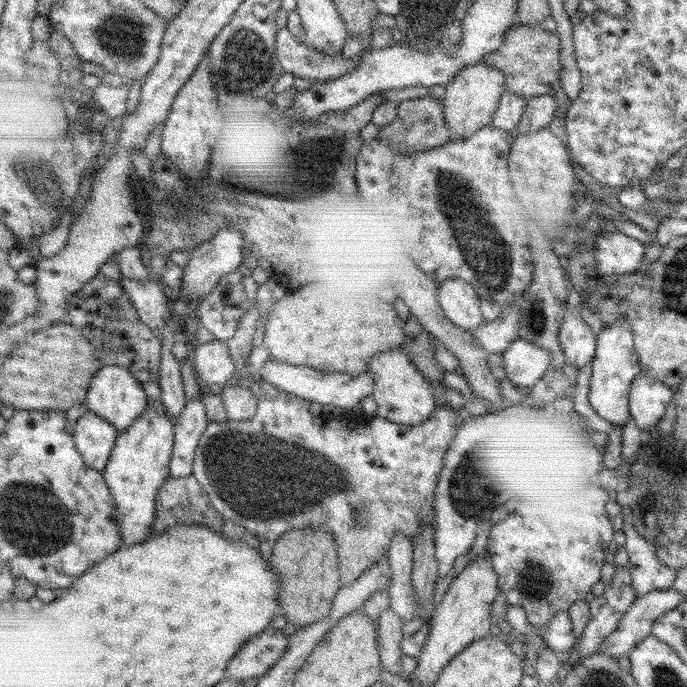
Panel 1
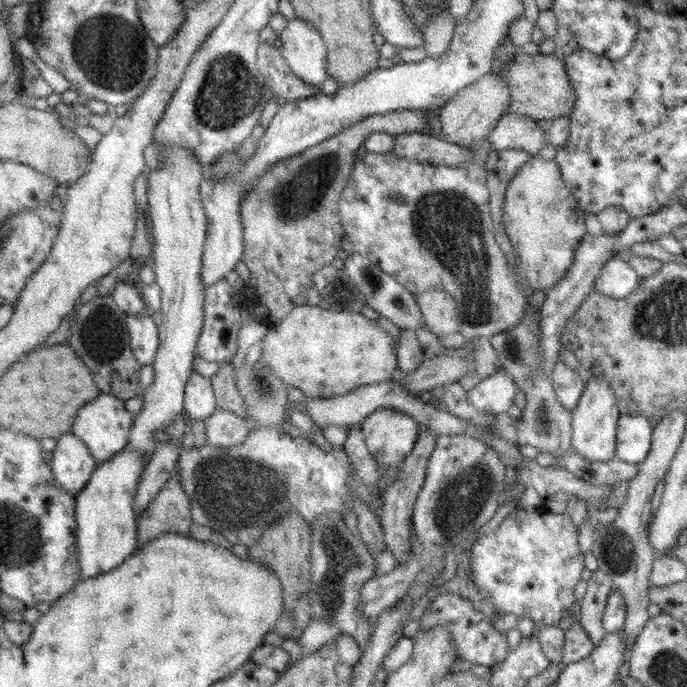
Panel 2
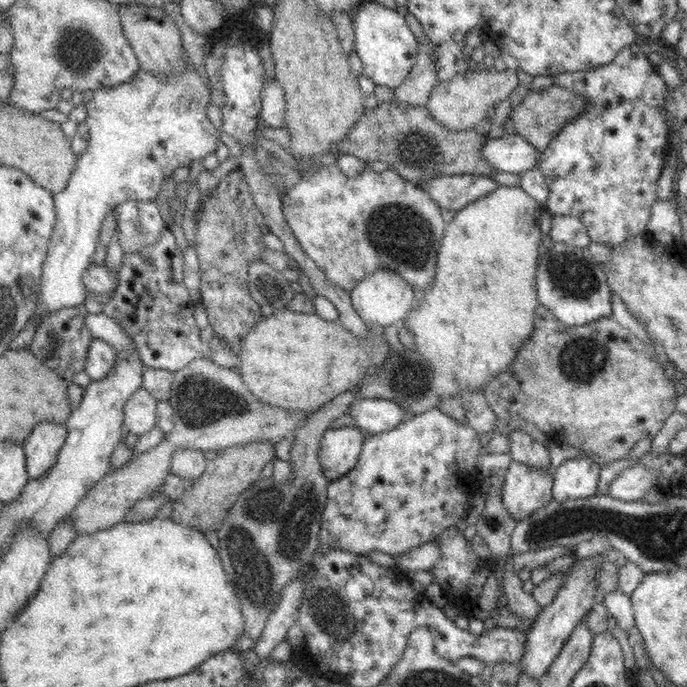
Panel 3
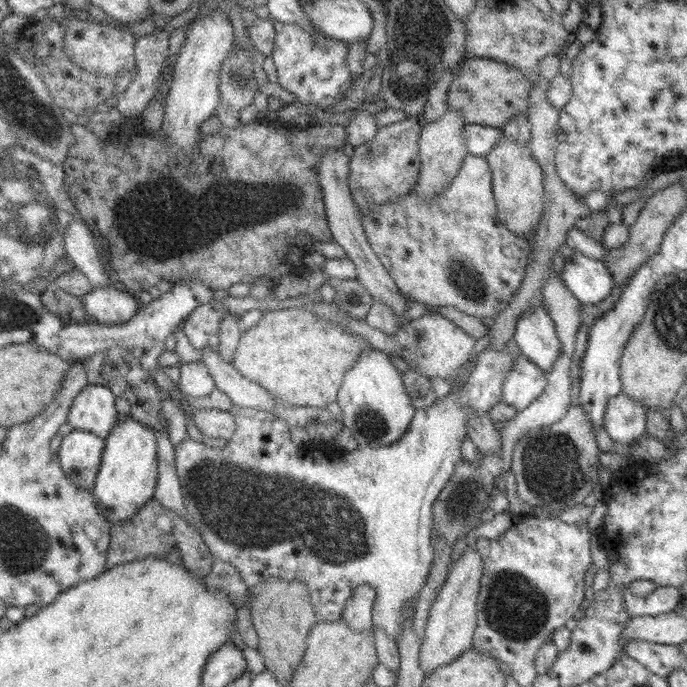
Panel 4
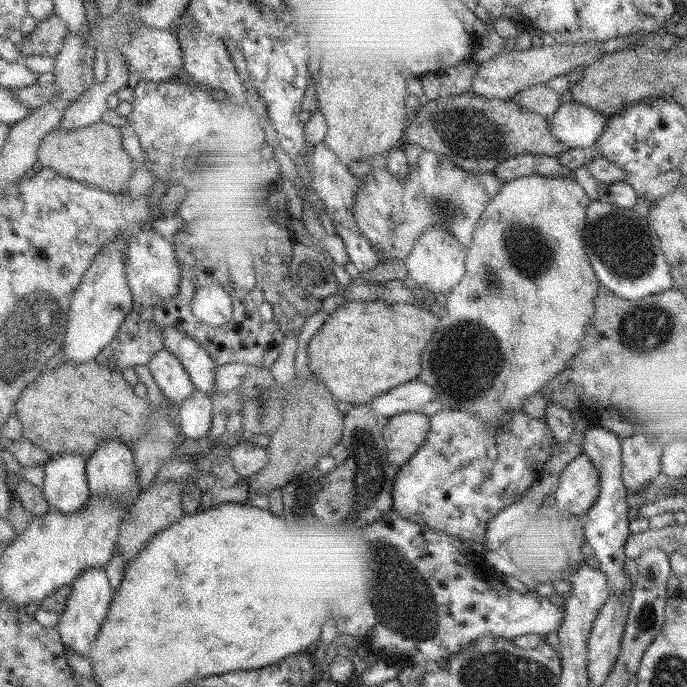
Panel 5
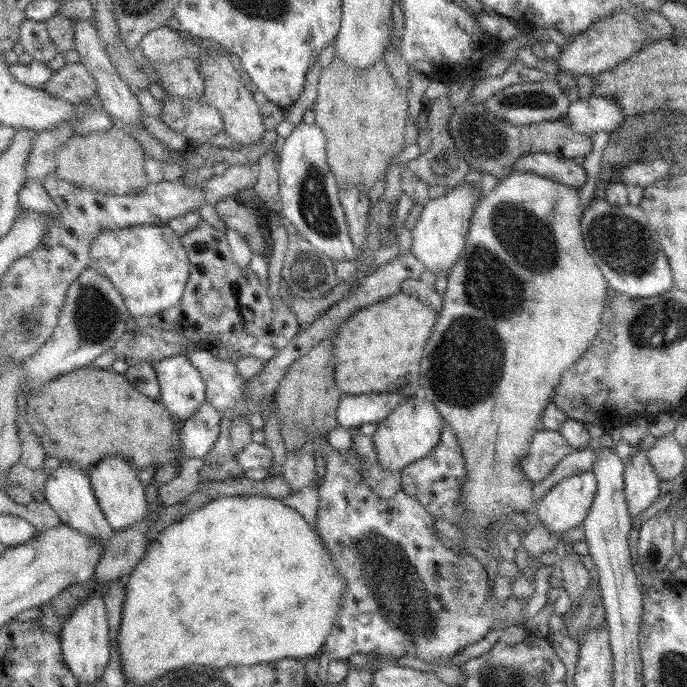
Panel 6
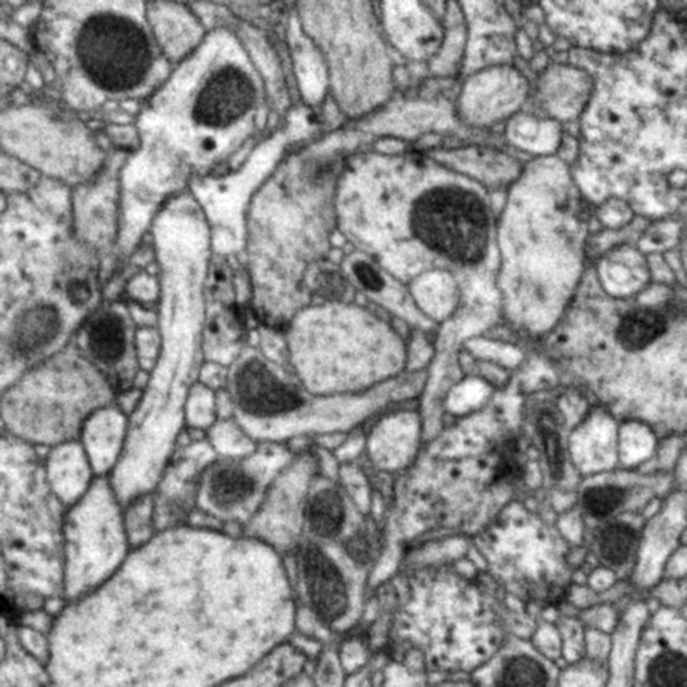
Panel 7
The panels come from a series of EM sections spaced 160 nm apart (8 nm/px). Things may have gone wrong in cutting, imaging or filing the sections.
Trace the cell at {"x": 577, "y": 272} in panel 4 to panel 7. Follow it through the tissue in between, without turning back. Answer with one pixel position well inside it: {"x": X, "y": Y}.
{"x": 623, "y": 271}

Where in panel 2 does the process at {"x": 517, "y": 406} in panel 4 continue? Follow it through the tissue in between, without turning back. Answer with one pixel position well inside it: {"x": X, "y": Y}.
{"x": 495, "y": 395}

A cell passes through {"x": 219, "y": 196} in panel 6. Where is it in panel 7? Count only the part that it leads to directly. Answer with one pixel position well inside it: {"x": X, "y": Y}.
{"x": 182, "y": 234}

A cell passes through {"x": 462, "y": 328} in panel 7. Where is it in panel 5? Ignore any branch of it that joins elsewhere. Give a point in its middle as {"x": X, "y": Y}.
{"x": 391, "y": 214}

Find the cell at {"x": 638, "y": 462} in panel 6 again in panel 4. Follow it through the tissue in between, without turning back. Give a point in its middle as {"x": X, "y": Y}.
{"x": 624, "y": 421}

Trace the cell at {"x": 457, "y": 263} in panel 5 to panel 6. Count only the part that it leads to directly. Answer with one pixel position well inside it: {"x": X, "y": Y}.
{"x": 438, "y": 239}

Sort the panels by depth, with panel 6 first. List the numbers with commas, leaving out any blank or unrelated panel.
6, 5, 3, 7, 2, 1, 4

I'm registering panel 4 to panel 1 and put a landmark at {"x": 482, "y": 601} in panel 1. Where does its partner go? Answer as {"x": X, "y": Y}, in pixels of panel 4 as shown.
{"x": 460, "y": 627}

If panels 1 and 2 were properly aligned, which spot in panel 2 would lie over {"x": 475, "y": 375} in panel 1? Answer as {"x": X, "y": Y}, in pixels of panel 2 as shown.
{"x": 457, "y": 401}

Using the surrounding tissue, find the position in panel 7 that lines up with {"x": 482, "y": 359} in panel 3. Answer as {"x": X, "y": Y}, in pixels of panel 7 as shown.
{"x": 537, "y": 337}

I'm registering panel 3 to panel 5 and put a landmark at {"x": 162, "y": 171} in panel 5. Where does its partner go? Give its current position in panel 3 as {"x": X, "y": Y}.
{"x": 117, "y": 172}

